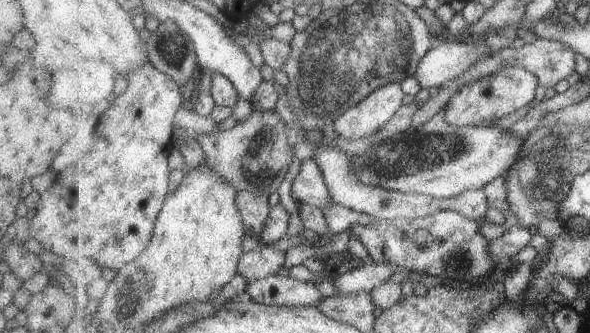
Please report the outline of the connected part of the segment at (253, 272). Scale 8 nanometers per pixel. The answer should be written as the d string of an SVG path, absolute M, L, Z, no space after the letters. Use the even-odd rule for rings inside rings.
M273 244L259 246L243 255L240 274L247 280L266 279L276 275L287 263L287 253L279 251Z

